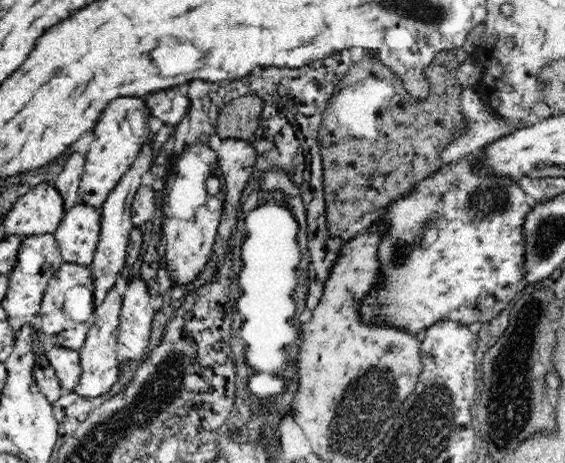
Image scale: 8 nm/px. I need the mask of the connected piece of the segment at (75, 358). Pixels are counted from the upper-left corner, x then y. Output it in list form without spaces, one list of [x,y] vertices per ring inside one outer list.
[[[50,347],[44,352],[59,378],[63,392],[71,393],[78,384],[82,369],[79,351],[62,347]]]

